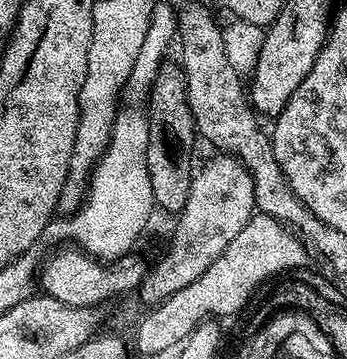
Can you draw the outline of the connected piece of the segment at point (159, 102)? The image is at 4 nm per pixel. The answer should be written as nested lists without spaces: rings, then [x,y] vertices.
[[[167,60],[159,67],[145,109],[149,120],[149,144],[145,160],[149,168],[149,184],[153,187],[153,200],[160,211],[168,210],[171,216],[177,216],[185,208],[185,200],[189,200],[193,177],[191,157],[195,154],[197,143],[193,112],[187,99],[187,81],[178,61]]]

